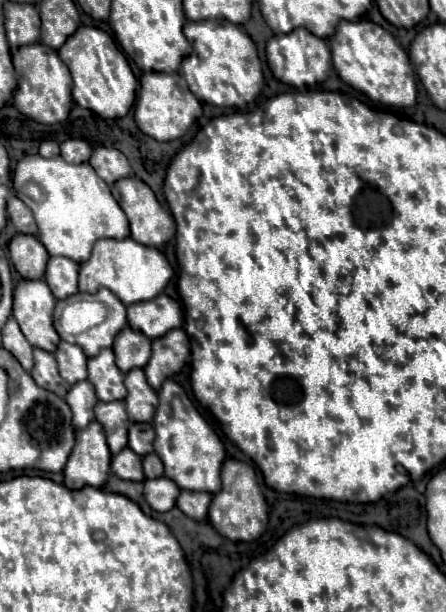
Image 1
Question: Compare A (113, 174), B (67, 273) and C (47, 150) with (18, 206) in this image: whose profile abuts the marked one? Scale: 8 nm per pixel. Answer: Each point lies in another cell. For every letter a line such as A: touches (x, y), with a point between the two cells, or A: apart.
A: apart
B: apart
C: apart

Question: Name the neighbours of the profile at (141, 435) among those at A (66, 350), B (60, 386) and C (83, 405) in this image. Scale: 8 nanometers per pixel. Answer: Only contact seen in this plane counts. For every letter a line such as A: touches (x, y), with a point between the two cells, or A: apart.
A: apart
B: apart
C: apart

